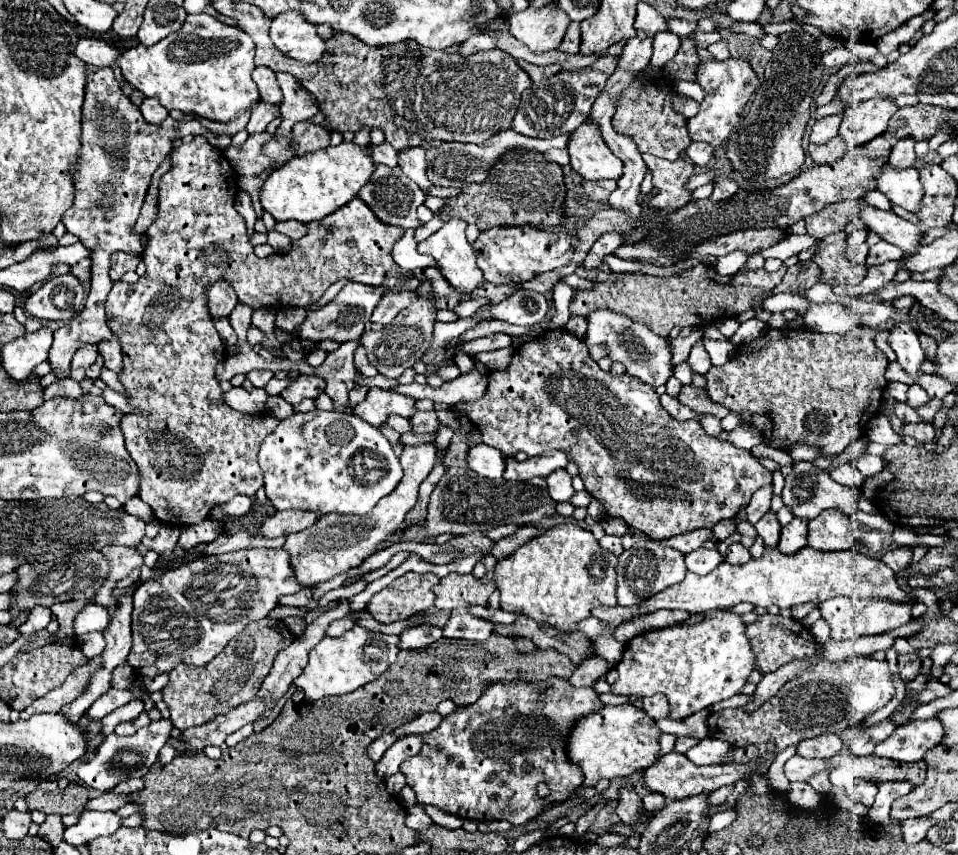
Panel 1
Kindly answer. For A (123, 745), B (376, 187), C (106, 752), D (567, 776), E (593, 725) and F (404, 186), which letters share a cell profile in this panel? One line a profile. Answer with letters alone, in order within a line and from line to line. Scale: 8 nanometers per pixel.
A C
B F
D
E

